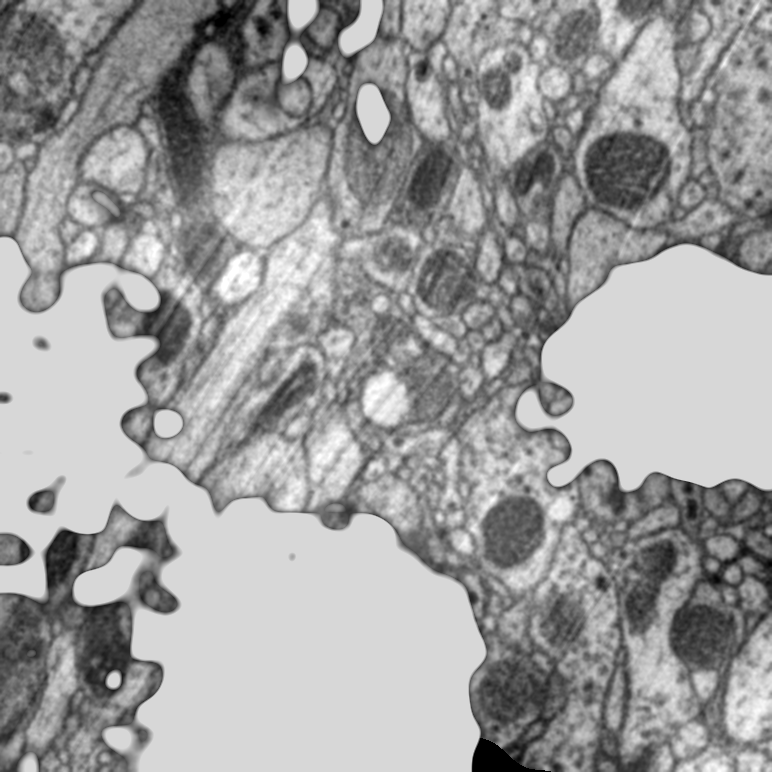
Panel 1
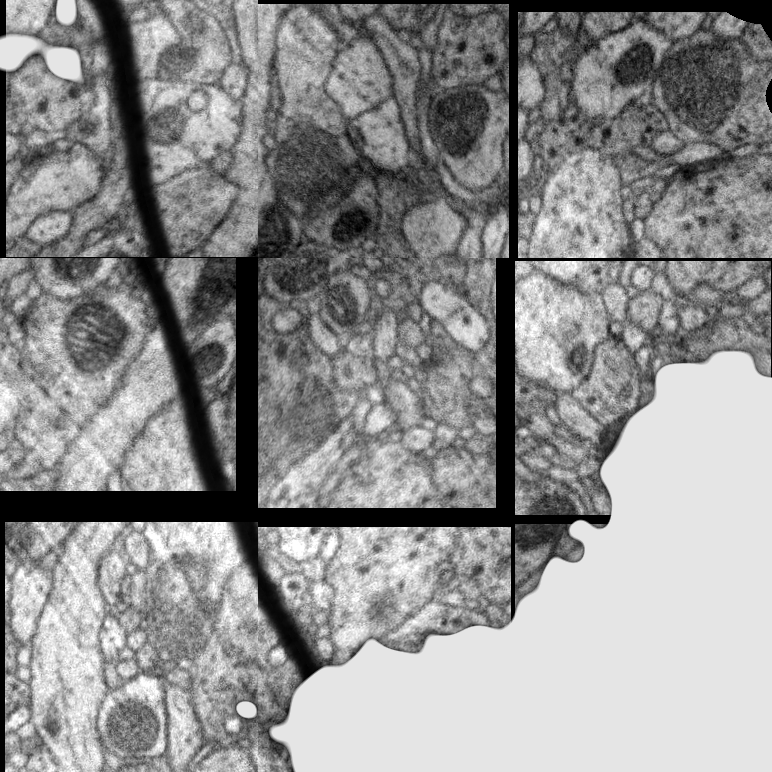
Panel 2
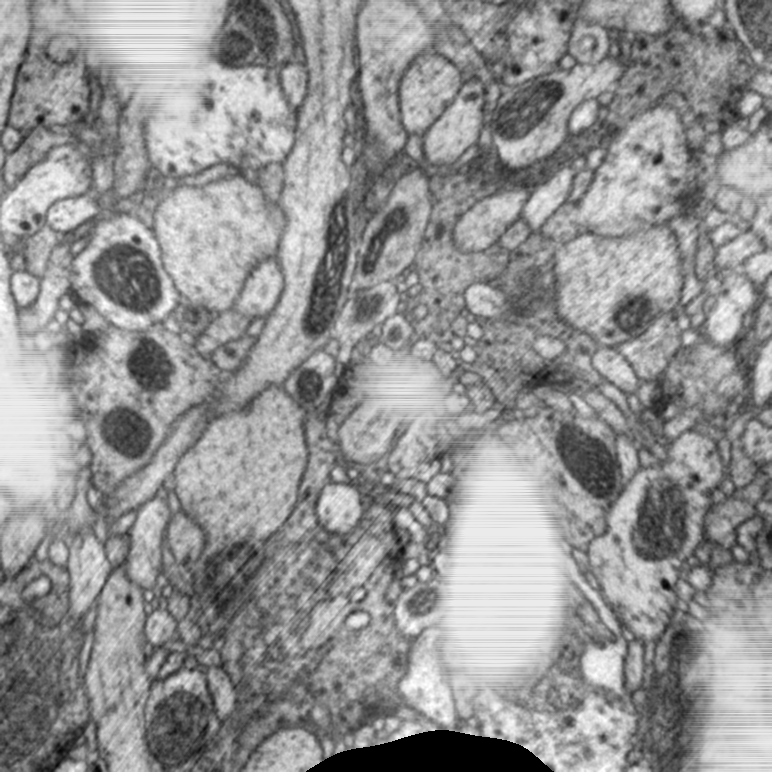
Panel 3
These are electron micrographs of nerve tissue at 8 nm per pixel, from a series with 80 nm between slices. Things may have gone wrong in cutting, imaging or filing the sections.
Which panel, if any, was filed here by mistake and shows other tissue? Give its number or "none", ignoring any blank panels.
none

